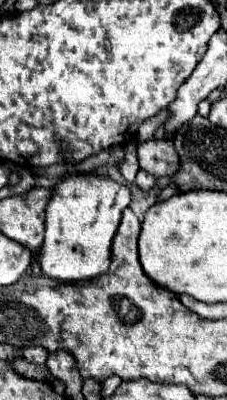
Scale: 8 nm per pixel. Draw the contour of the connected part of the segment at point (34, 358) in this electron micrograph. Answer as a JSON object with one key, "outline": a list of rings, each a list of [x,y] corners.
{"outline":[[[37,346],[37,348],[27,348],[27,350],[23,350],[23,358],[25,358],[27,362],[39,366],[39,364],[45,364],[45,360],[47,360],[47,352],[39,350],[39,346]]]}

